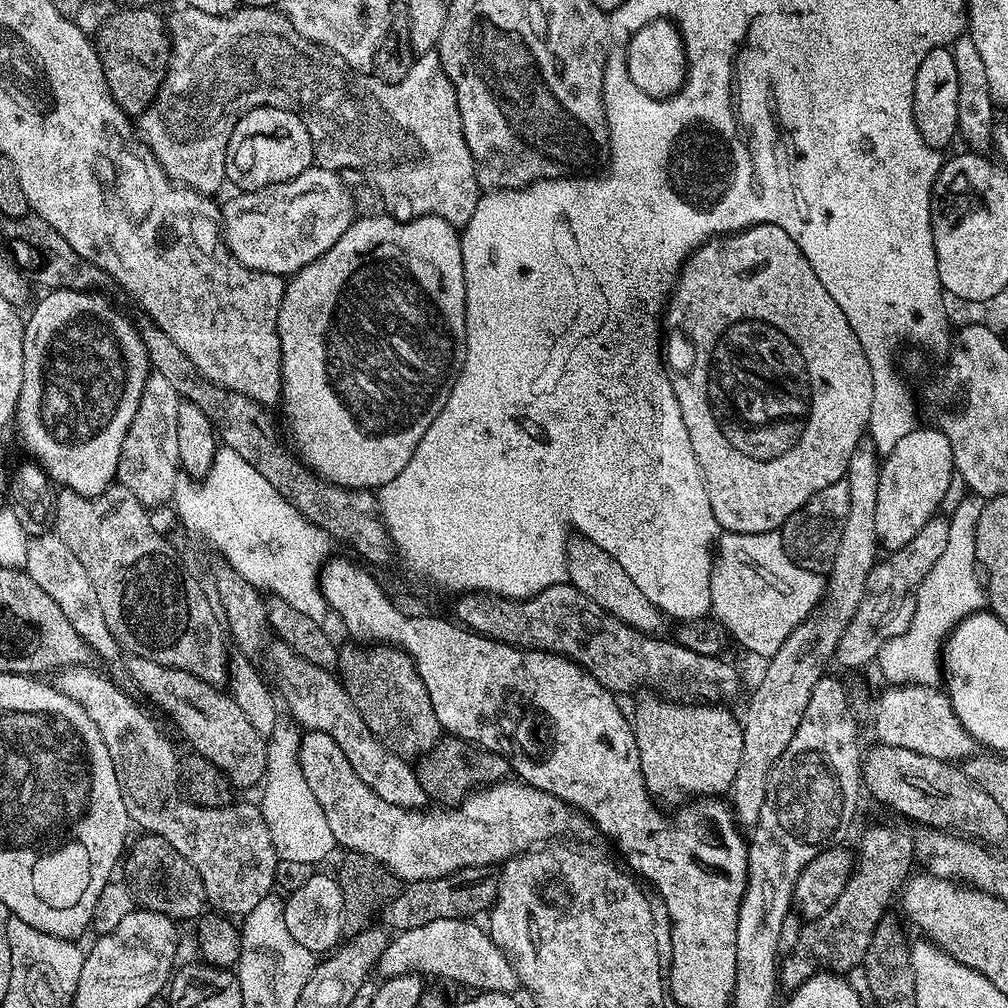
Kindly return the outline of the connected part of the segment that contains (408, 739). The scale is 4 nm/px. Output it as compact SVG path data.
M348 642L338 652L338 679L350 698L362 714L366 726L370 726L377 738L395 756L412 762L424 756L442 738L442 729L438 722L438 714L434 714L434 706L430 703L430 694L426 694L426 686L414 666L411 656L399 646L361 646L356 642Z

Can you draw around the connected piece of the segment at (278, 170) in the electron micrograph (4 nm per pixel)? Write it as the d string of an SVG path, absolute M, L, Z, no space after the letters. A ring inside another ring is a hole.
M255 108L247 112L241 120L234 126L234 134L230 134L230 142L228 143L228 149L226 150L226 174L228 175L227 183L233 184L233 189L242 192L253 192L259 188L265 188L266 186L274 186L275 184L281 184L287 180L295 178L296 175L302 174L307 168L312 167L314 164L314 157L312 155L312 143L310 142L310 134L306 130L306 126L300 121L299 115L294 112L289 112L286 108Z

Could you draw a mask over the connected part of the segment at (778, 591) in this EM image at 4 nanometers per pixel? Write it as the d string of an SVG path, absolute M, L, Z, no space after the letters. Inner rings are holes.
M779 531L746 534L742 537L741 544L744 544L741 548L732 548L728 552L724 542L720 542L714 549L710 574L713 594L711 615L720 622L733 641L744 640L746 651L771 658L778 646L782 646L782 642L790 638L793 630L820 607L826 588L822 583L821 573L806 570L788 557Z

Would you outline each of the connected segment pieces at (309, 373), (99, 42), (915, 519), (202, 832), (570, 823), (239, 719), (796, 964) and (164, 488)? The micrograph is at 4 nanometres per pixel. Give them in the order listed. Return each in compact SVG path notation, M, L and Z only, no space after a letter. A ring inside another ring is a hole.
M385 214L382 216L361 216L353 219L352 224L346 230L346 234L342 234L342 238L338 238L338 242L334 242L334 246L330 246L330 250L326 250L326 254L322 254L317 260L310 262L302 271L295 273L285 283L282 306L278 310L278 330L280 331L280 361L282 362L280 391L282 393L282 409L284 408L284 416L288 419L288 432L292 435L293 445L291 444L291 447L298 453L299 459L303 460L305 466L330 484L340 484L344 488L379 490L382 486L386 486L386 482L390 482L390 478L398 478L398 473L406 466L406 462L410 462L410 454L414 454L418 442L422 442L422 434L426 434L426 430L430 430L430 422L434 422L434 418L438 418L442 406L446 406L446 398L450 398L450 390L464 365L466 358L466 282L462 270L460 232L453 224L437 216L420 216L417 220L395 220L394 217Z
M121 7L121 12L116 12L107 17L99 25L94 36L96 52L106 74L106 82L110 94L118 102L118 106L129 118L138 118L154 102L158 90L168 73L168 63L172 57L172 40L168 37L168 26L165 17L159 16L155 7Z
M918 426L910 434L900 436L898 446L894 446L894 450L883 457L880 465L878 506L874 506L874 530L879 547L888 552L896 552L906 546L906 542L910 542L910 538L914 538L914 534L918 534L918 530L922 530L922 526L926 526L926 522L930 522L941 511L940 503L947 498L952 480L954 481L952 451L946 434L931 426Z
M92 666L59 669L54 676L54 687L66 694L66 698L74 698L74 702L78 702L78 706L90 714L90 722L98 726L98 734L102 734L102 742L106 742L106 750L110 750L114 774L118 774L118 786L122 790L122 802L126 806L129 821L135 827L137 824L141 833L166 838L166 842L170 842L170 846L174 846L174 850L178 850L178 854L182 854L182 858L194 866L198 878L202 880L204 899L217 913L229 918L243 918L250 914L254 906L273 891L272 883L276 880L278 865L270 831L267 830L259 807L255 803L233 802L226 808L199 808L192 803L182 791L180 760L171 742L118 685L95 672Z
M305 731L300 738L300 749L297 752L297 758L300 761L301 772L306 783L310 788L310 792L317 798L319 806L322 806L322 811L326 814L327 825L330 826L331 833L334 834L337 845L341 849L361 852L370 858L374 858L378 863L385 864L401 882L408 880L422 880L418 882L428 882L424 880L440 880L451 877L457 872L465 870L484 870L487 864L496 864L495 866L503 865L505 860L512 859L513 856L518 856L522 852L535 849L537 846L547 845L549 842L556 842L559 836L568 836L571 832L584 832L590 828L590 820L587 816L573 809L572 805L567 804L564 800L559 800L554 794L538 790L534 786L521 782L516 778L502 780L498 784L490 784L481 786L475 792L462 801L459 806L436 806L433 807L433 812L429 810L413 810L410 808L399 808L390 802L386 802L383 798L378 798L378 794L374 794L374 790L370 790L370 786L366 786L366 782L362 782L362 778L358 778L358 774L354 774L354 766L350 766L350 762L346 762L346 754L342 754L342 750L338 750L338 742L334 742L334 738L330 738L330 734L322 734L321 732Z
M131 654L125 655L122 665L132 675L134 683L140 687L141 692L150 700L153 700L166 715L172 716L176 728L192 743L191 751L198 756L205 756L237 789L252 788L261 783L266 770L267 746L263 735L251 726L249 719L242 714L238 702L227 691L221 690L215 684L202 682L202 678L194 678L186 670L174 670L170 666L162 666L158 662L150 662L150 658L142 658Z
M876 824L873 828L868 828L864 832L864 837L860 840L860 856L858 852L858 859L854 864L854 871L851 878L846 882L846 886L842 890L842 894L838 894L838 898L834 902L834 906L830 906L830 910L826 910L826 914L822 914L816 920L807 921L800 929L800 937L798 938L798 946L794 946L792 952L787 953L786 959L783 961L782 967L778 972L778 980L781 985L784 984L788 987L788 990L795 990L798 986L802 986L812 976L815 976L818 972L835 972L837 974L848 974L848 971L852 967L863 965L864 955L866 950L870 946L870 938L874 934L874 930L878 926L878 922L885 919L886 913L884 912L888 908L888 903L892 900L892 895L901 891L902 885L909 879L910 873L913 871L912 864L914 865L914 853L916 851L916 842L914 839L914 832L911 832L908 828L903 828L900 824Z
M152 372L146 386L142 386L138 414L134 414L134 422L130 422L130 430L126 430L126 438L122 442L116 480L149 510L155 510L167 500L169 503L176 494L176 475L181 475L182 472L177 439L177 413L180 402L181 398L174 386L170 386L170 382L162 378L162 374Z

